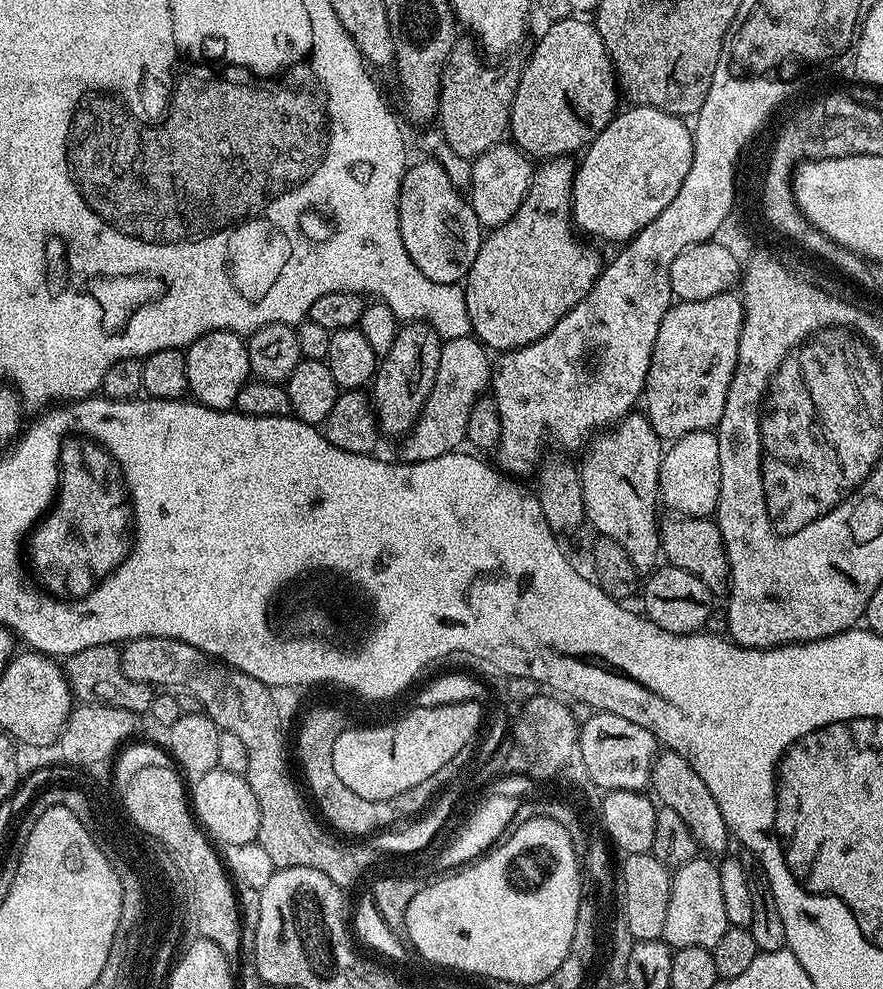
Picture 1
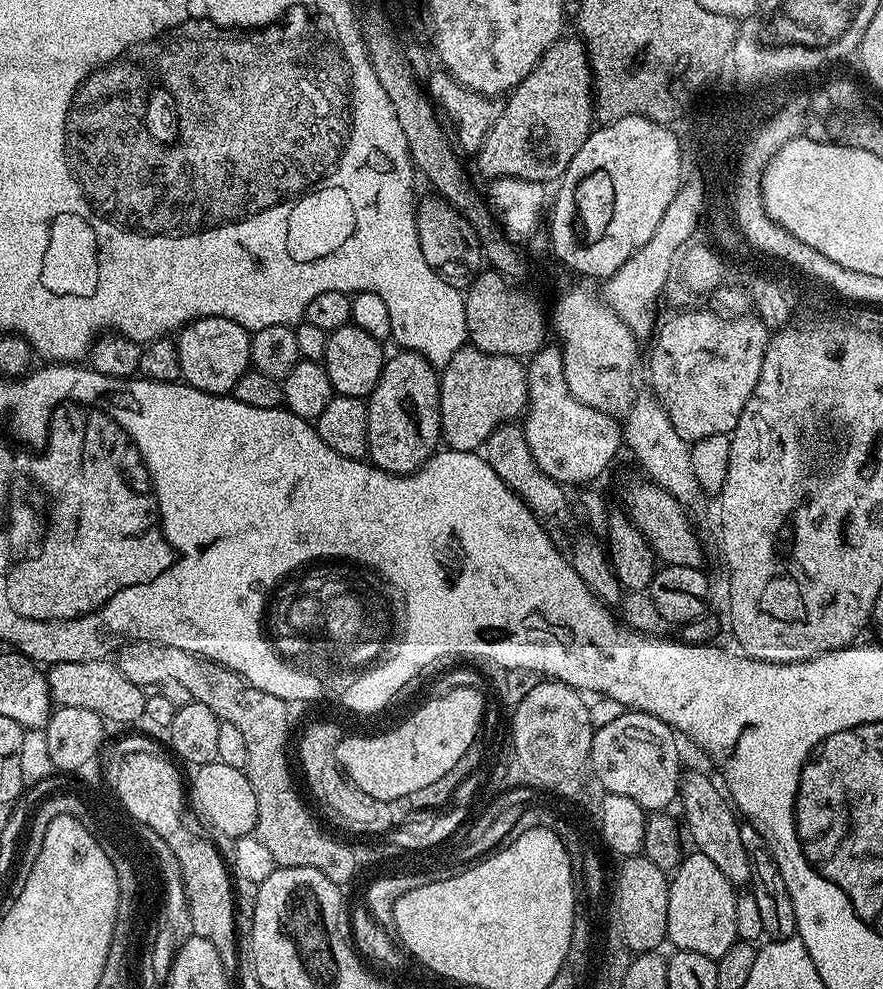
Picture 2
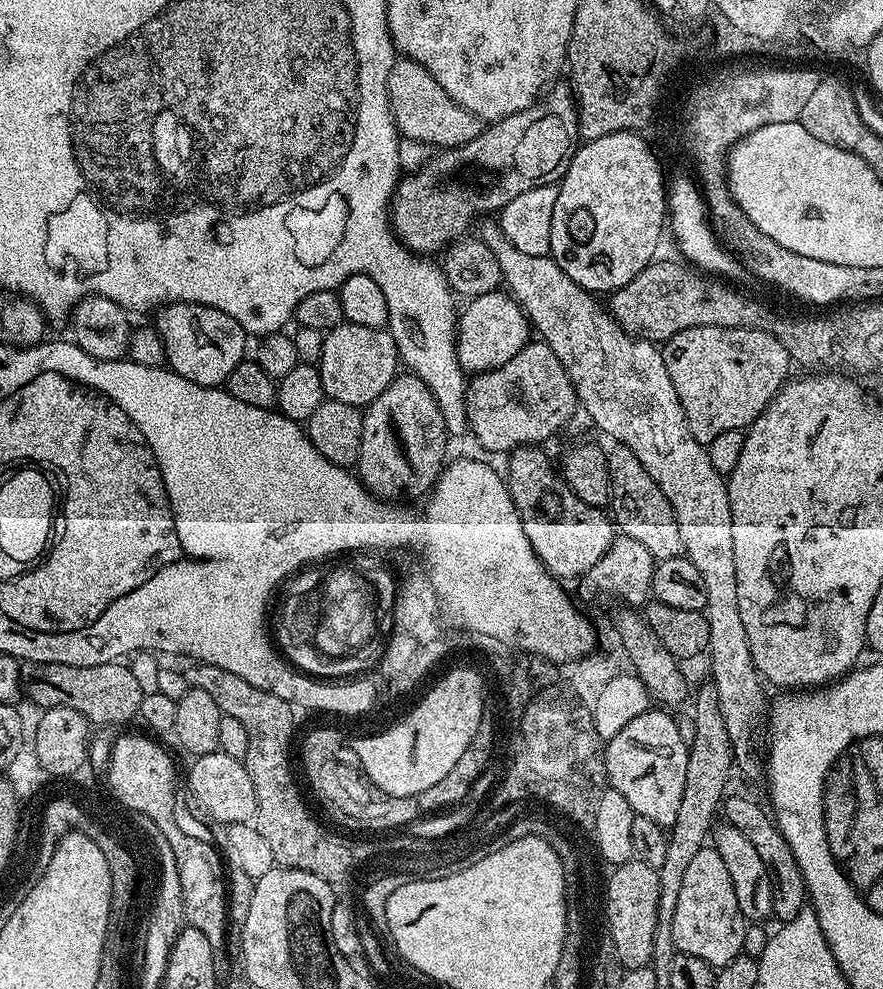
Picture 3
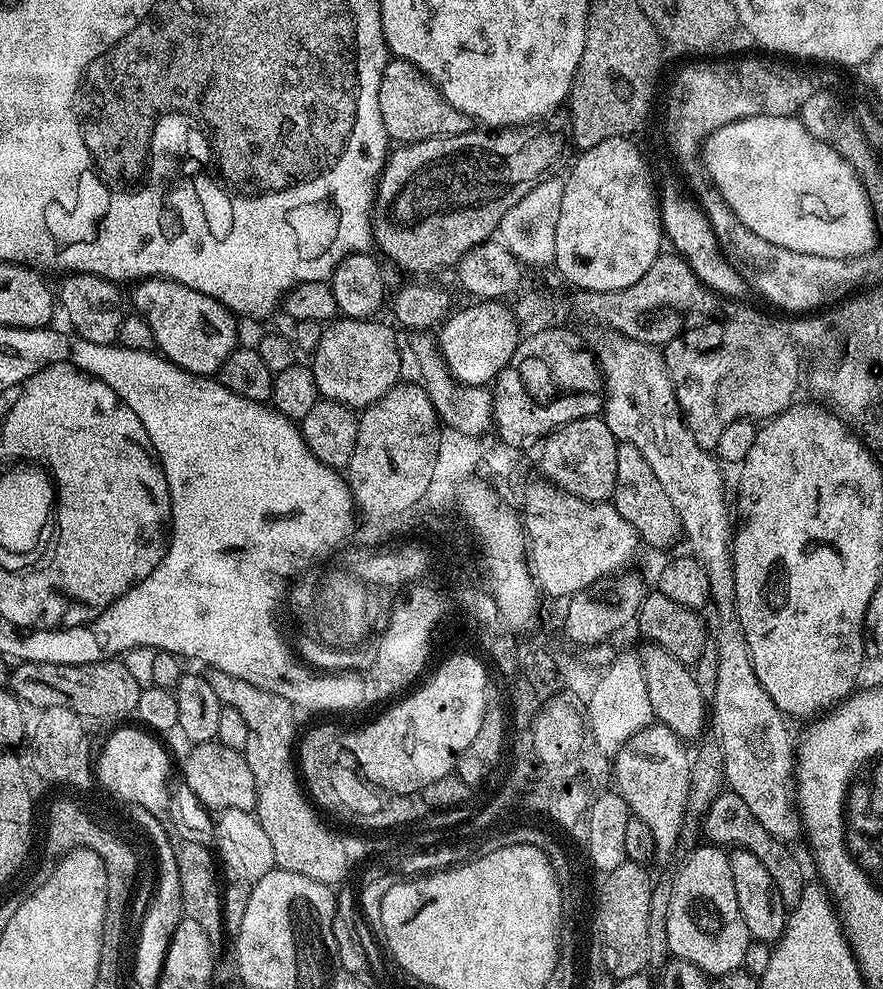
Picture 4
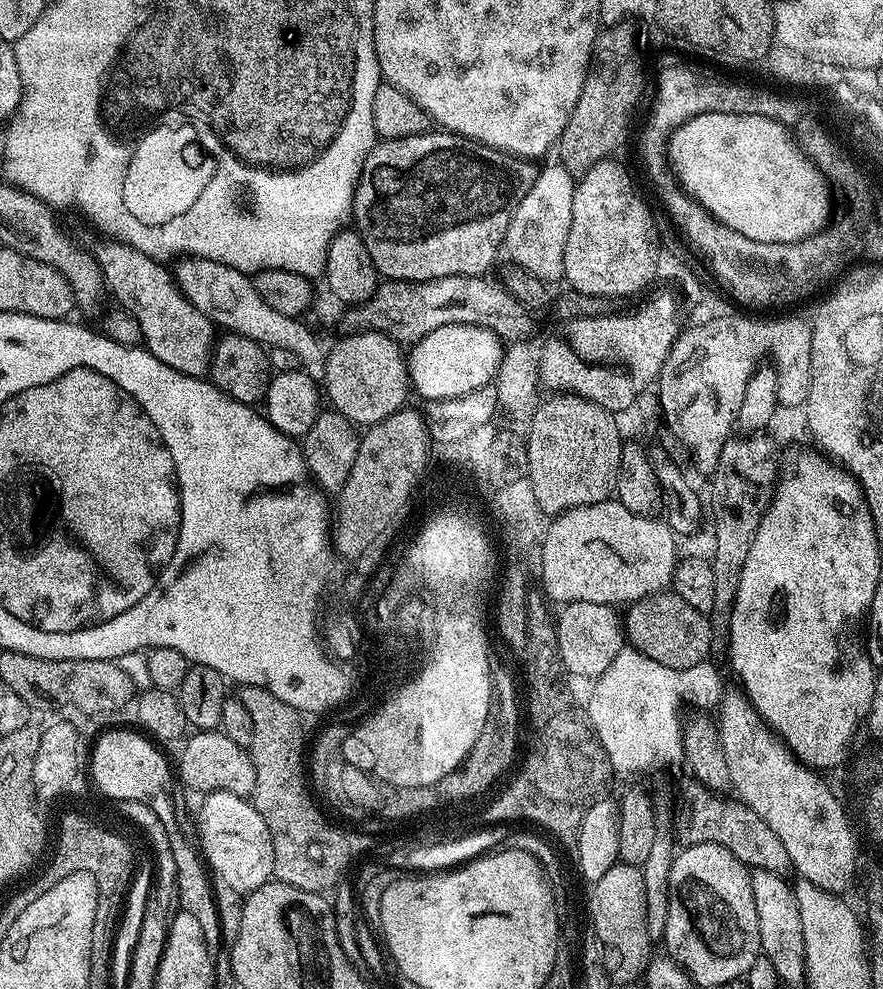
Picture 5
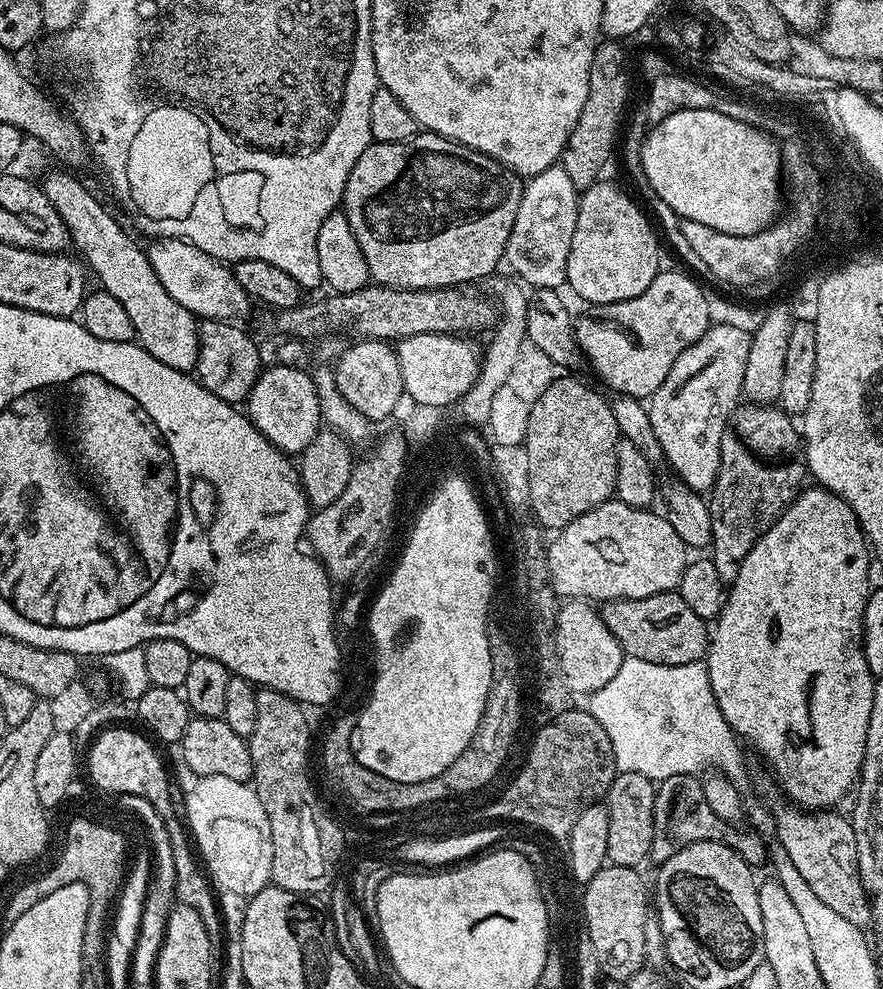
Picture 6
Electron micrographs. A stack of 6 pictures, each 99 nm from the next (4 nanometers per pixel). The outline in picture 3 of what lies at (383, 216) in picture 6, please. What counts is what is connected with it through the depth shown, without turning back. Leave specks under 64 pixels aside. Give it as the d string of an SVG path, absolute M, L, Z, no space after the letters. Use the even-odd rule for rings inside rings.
M552 86L540 99L518 114L489 123L484 131L470 142L457 148L437 151L433 160L428 160L413 176L405 175L396 185L390 205L390 227L409 252L417 254L443 253L453 240L465 235L468 227L475 225L478 218L499 213L518 194L534 190L538 186L556 184L563 180L572 153L578 144L580 127L576 121L576 97L571 87Z

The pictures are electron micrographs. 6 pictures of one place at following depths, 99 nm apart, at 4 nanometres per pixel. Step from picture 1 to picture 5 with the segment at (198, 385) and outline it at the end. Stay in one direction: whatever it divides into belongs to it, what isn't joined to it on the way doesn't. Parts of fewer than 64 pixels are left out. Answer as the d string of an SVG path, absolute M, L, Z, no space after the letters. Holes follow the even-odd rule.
M104 242L100 249L95 249L94 255L104 275L105 289L116 295L115 303L119 307L138 318L144 335L143 347L182 374L207 377L212 363L214 325L180 293L173 273L169 269L167 272L161 261L152 260L126 244Z

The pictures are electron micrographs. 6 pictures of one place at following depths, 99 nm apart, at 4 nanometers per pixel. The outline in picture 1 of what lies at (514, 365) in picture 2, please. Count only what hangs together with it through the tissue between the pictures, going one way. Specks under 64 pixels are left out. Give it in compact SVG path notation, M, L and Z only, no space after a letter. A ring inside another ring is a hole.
M472 334L441 343L438 374L434 374L430 398L426 398L426 406L416 419L416 425L399 441L399 459L403 463L426 462L430 458L445 456L465 443L472 405L485 395L492 379L494 364L491 359L488 361L488 356L489 349Z

